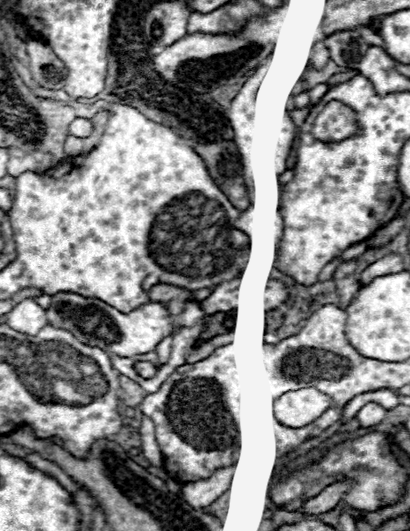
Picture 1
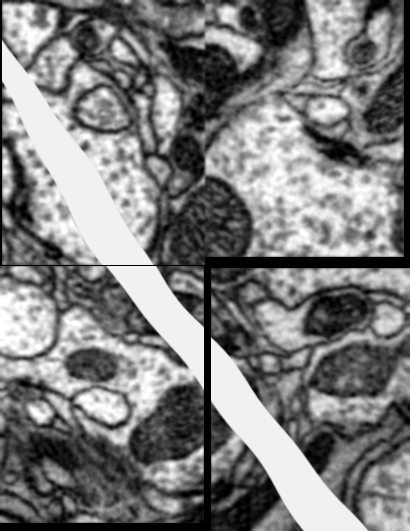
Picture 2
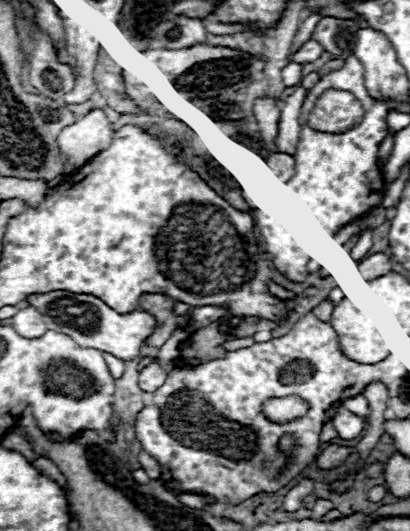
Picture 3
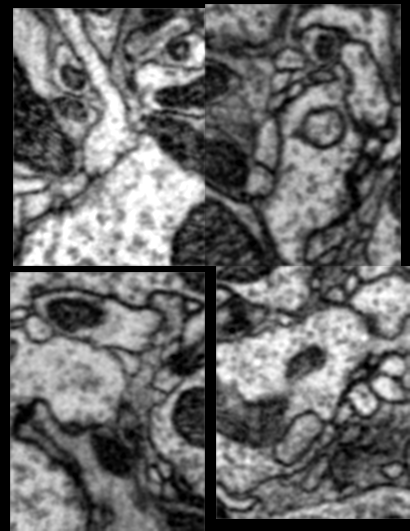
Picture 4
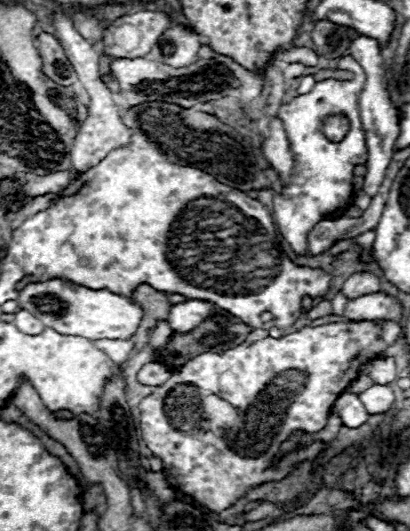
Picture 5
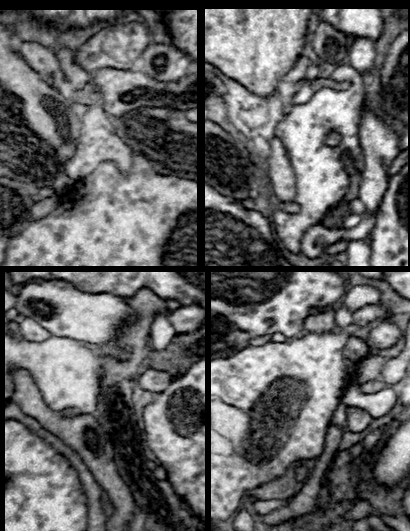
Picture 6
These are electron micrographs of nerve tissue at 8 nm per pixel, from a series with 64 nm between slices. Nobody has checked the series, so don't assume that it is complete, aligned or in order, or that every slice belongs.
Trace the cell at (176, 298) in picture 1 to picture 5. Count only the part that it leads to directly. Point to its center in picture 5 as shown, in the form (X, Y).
(155, 305)

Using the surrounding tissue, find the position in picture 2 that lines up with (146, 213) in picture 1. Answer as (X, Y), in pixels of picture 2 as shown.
(250, 202)

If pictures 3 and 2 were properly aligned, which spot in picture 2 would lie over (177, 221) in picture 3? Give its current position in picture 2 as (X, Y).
(228, 202)

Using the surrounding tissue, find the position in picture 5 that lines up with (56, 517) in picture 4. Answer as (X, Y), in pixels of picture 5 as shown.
(47, 511)

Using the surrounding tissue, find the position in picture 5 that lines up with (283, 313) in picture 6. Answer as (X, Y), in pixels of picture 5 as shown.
(277, 307)

